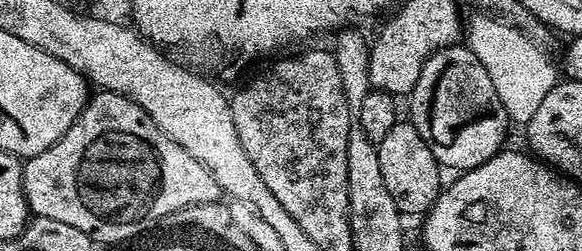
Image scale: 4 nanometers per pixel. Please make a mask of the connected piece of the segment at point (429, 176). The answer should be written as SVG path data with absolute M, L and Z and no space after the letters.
M409 123L396 124L382 141L377 142L377 146L380 175L384 175L384 187L388 187L388 195L392 195L392 203L396 203L398 212L403 215L429 213L444 185L443 170L432 155L428 143L424 143L420 131L416 131L416 127Z

